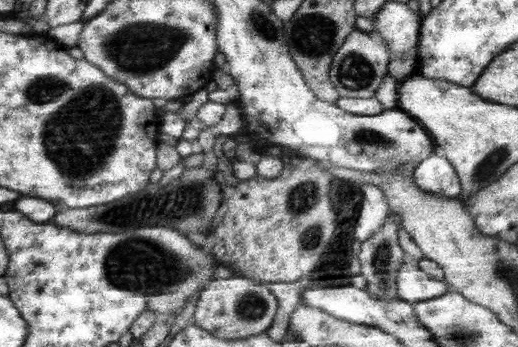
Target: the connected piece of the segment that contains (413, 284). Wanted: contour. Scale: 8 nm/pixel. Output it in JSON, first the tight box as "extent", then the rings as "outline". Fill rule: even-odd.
{"extent":[397,264,449,304],"outline":[[[404,264],[397,276],[399,298],[410,304],[432,300],[449,292],[446,282],[433,279],[418,266]]]}

